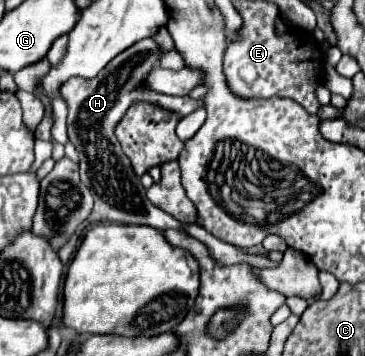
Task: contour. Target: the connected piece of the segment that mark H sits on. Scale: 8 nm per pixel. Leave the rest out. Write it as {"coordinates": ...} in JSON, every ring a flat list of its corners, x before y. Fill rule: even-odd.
{"coordinates":[[143,39,129,47,125,53,117,55,95,79,81,79,73,77,61,87,61,95,67,103,69,115,67,115,67,133,69,141,75,145,79,153,79,173,81,181,89,187,95,199,95,207,85,221,89,223,125,223,125,225,149,225,155,229,179,229,183,231,181,223,173,219,169,213,157,209,149,199,145,197,145,187,141,185,139,177,135,175,129,157,123,153,117,137,115,127,125,115,125,111,137,103,147,101,153,105,159,105,161,109,173,111,179,117,189,115,197,107,203,107,201,101,195,101,191,97,171,97,171,95,159,95,153,91,143,91,141,83,145,75,159,63,161,53,153,39]]}

